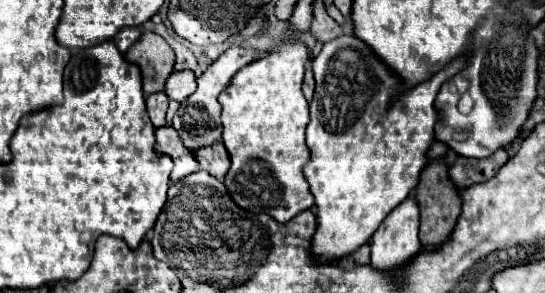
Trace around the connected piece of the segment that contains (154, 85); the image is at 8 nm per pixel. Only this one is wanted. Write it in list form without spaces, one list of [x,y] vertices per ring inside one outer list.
[[[143,32],[141,40],[125,52],[125,58],[141,68],[145,94],[163,90],[175,64],[173,48],[155,32]]]

